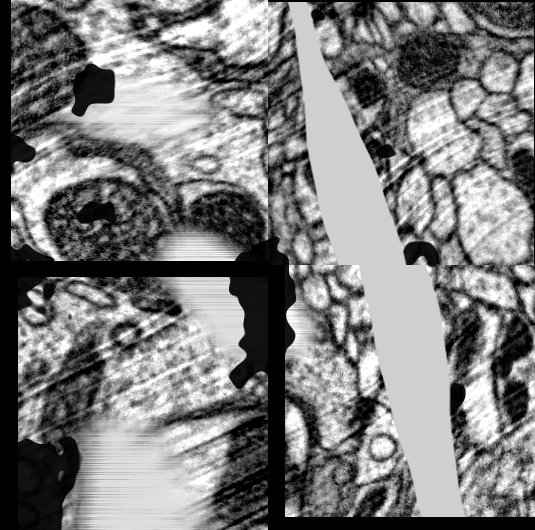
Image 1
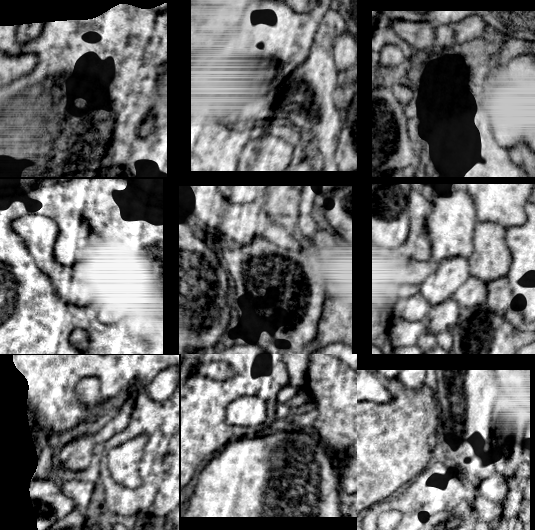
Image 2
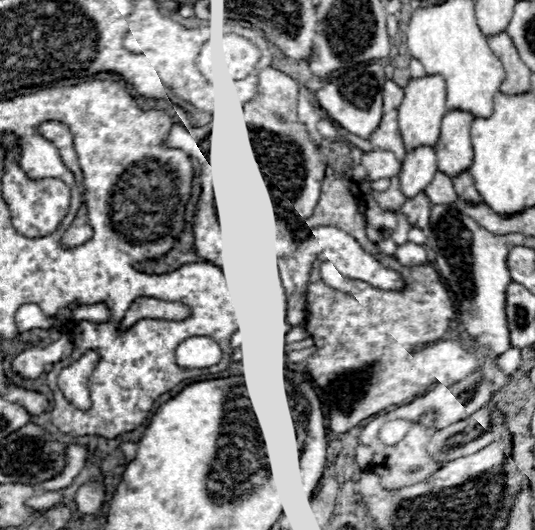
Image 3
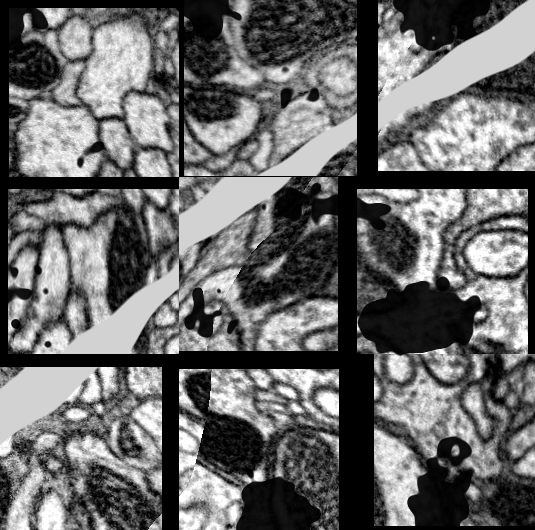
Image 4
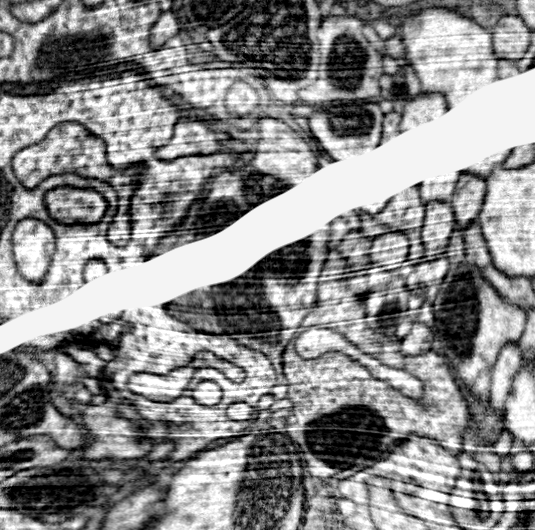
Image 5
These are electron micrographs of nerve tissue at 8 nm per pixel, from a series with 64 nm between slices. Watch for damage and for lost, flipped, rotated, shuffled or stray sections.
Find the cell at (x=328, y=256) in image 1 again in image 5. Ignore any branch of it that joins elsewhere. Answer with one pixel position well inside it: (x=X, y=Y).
(x=393, y=250)

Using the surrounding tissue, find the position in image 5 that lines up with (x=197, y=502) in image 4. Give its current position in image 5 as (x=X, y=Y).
(x=387, y=507)

